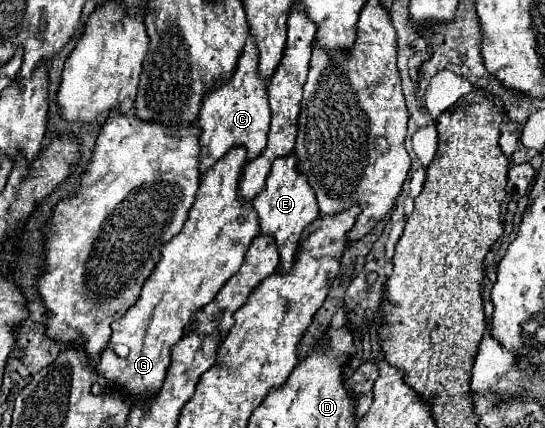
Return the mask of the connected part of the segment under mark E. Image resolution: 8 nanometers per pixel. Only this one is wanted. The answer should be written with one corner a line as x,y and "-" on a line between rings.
291,153
287,157
279,157
275,159
273,167
271,167
271,175
267,177
267,185
265,189
255,195
253,199
253,207
259,213
259,223
261,223
261,233
275,237
277,247
279,247
279,255
281,255
281,265
279,271
289,271
299,247
299,237
303,233
303,229
317,219
319,215
319,207
317,207
317,199
313,189
309,187
305,175
299,169
297,163
297,155

